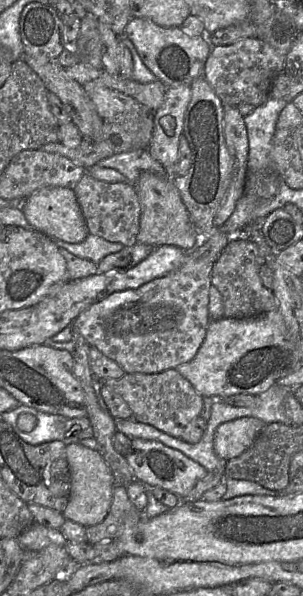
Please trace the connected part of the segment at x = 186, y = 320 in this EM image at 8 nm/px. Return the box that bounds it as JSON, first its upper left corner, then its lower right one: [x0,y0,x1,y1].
[71,229,233,374]

